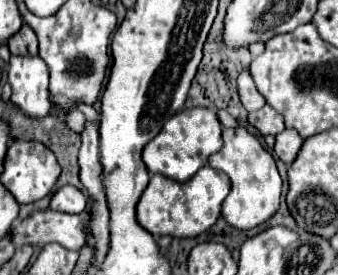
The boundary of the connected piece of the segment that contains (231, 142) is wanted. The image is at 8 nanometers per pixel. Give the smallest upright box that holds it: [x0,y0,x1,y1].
[209,129,283,231]

